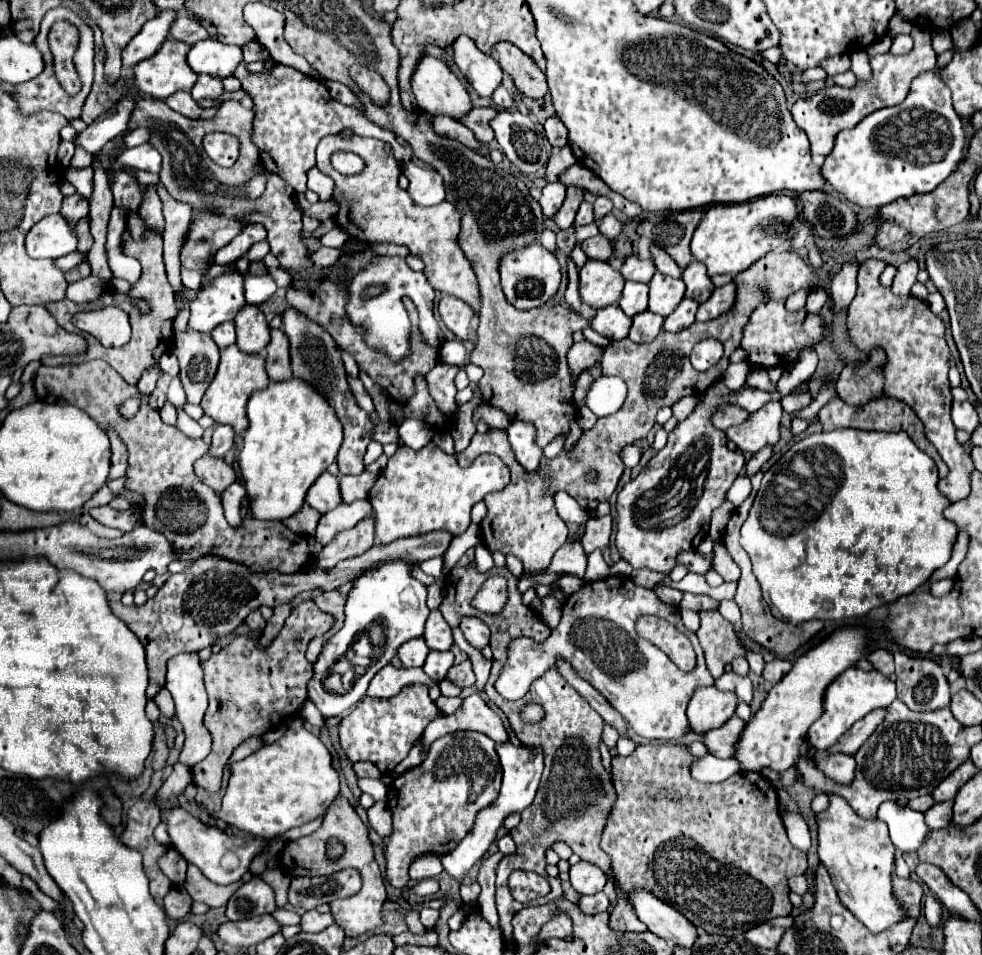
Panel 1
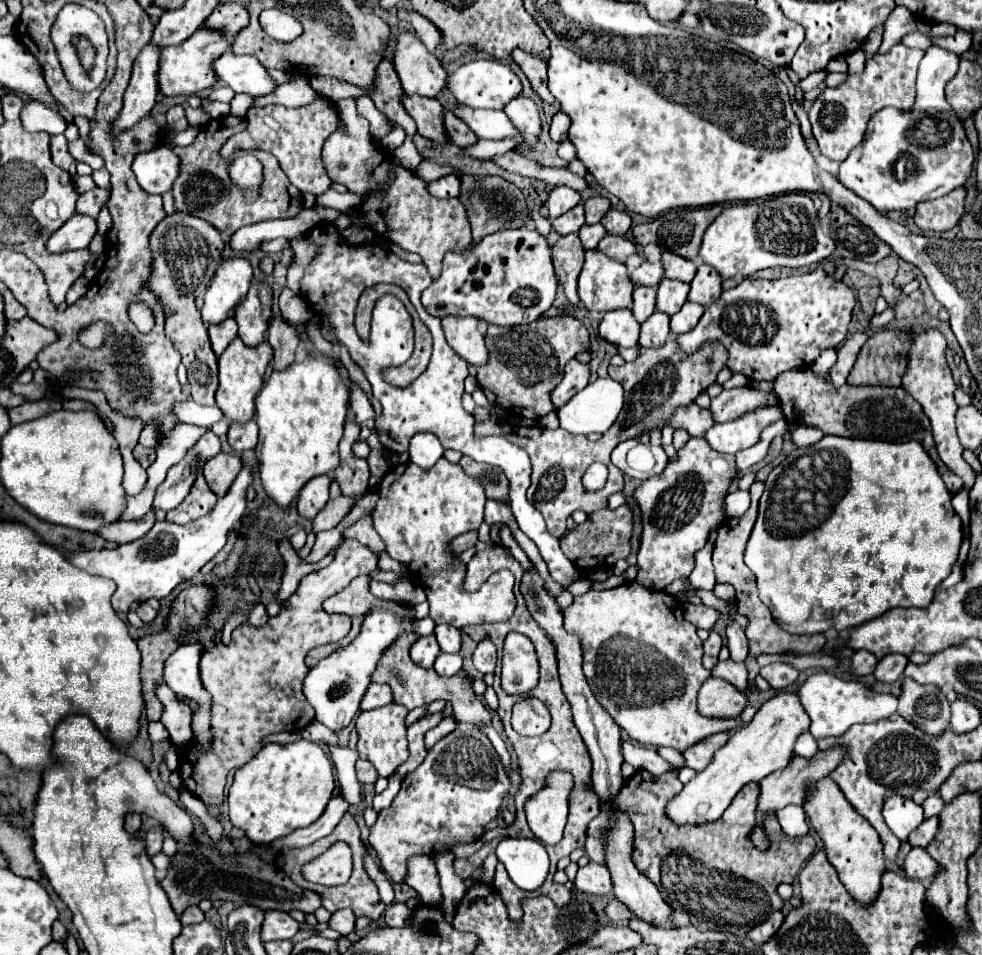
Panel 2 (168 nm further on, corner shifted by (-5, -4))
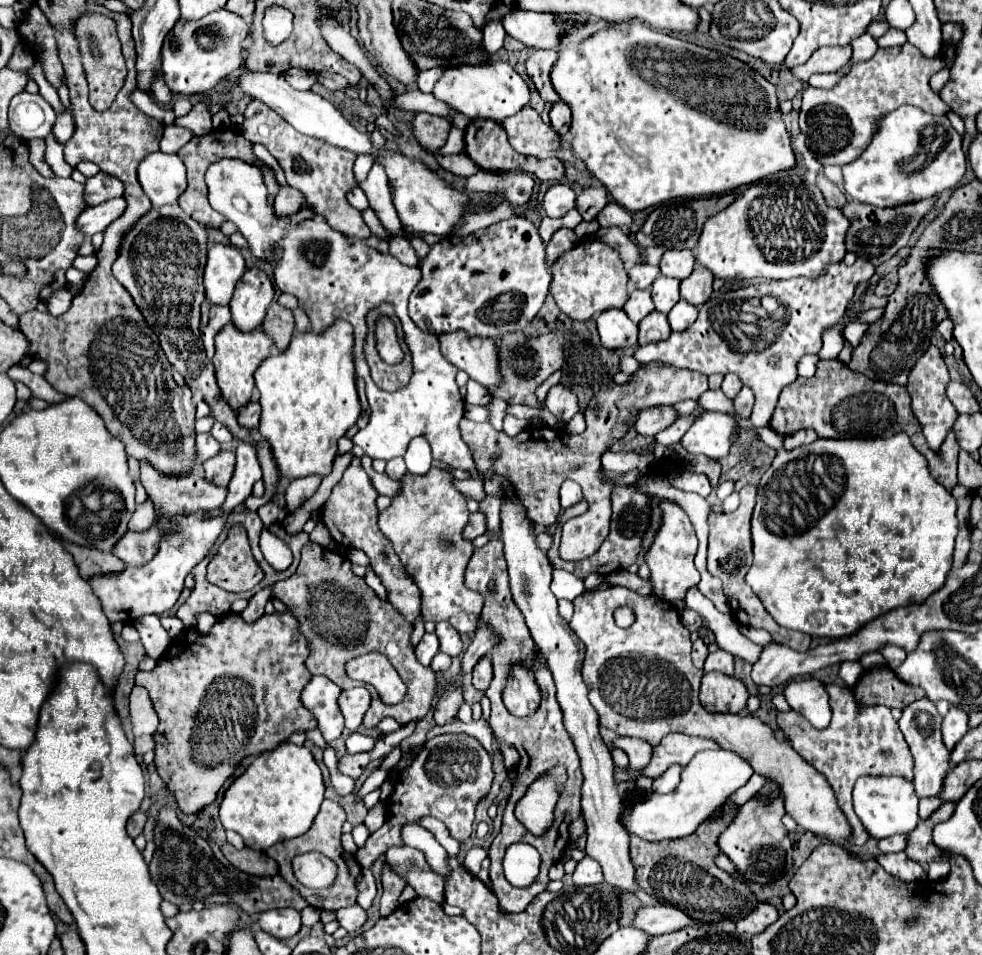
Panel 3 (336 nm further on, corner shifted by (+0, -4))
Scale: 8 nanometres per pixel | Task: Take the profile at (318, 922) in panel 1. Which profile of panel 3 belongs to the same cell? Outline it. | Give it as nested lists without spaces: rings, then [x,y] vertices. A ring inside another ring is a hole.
[[[351,905],[351,907],[347,907],[347,909],[339,909],[335,915],[337,915],[337,923],[339,923],[343,929],[347,929],[349,933],[359,931],[361,925],[365,923],[365,919],[367,919],[365,911],[363,911],[359,905]]]

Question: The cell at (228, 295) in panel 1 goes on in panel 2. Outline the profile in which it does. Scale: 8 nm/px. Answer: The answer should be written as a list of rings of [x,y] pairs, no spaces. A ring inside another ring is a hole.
[[[246,257],[224,259],[204,295],[204,307],[200,311],[202,319],[210,325],[228,319],[242,297],[246,297],[250,281],[252,265]]]

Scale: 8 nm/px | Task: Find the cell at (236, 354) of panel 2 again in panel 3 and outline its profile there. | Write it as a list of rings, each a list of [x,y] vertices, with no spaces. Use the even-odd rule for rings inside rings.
[[[229,323],[215,337],[215,347],[217,347],[217,351],[213,355],[213,365],[215,365],[215,373],[217,373],[217,383],[219,383],[221,395],[231,405],[233,411],[239,411],[251,399],[251,393],[253,393],[253,387],[255,387],[253,373],[265,361],[265,357],[271,355],[273,341],[271,341],[271,337],[267,337],[263,333],[263,329],[255,329],[251,333],[241,333]]]

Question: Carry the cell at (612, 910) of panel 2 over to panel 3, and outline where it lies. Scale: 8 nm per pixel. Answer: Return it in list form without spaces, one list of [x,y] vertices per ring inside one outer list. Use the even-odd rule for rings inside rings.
[[[657,903],[653,907],[641,907],[637,909],[637,915],[633,919],[633,927],[643,929],[647,935],[661,935],[667,931],[677,931],[685,925],[695,923],[691,917],[687,917],[683,911]]]

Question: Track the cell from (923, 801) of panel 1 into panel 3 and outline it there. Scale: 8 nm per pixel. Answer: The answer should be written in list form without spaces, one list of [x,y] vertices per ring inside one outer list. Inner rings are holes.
[[[927,797],[927,799],[921,799],[919,801],[919,817],[921,819],[927,819],[943,801],[939,797]]]

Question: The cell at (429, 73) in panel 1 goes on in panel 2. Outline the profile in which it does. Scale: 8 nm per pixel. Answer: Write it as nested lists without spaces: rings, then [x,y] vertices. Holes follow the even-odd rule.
[[[404,31],[398,35],[392,63],[404,93],[436,97],[444,89],[448,73],[440,65],[438,57],[428,53],[414,33]]]

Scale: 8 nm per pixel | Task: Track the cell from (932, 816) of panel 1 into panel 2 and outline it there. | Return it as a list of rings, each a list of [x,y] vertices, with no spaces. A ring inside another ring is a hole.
[[[930,817],[914,833],[908,835],[908,843],[912,847],[926,847],[936,835],[936,829],[938,829],[938,817]]]

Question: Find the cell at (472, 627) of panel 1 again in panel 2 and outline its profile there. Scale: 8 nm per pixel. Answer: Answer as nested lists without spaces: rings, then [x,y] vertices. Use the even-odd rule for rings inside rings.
[[[482,641],[478,643],[474,655],[474,667],[486,675],[486,673],[494,673],[494,667],[496,667],[496,647],[492,645],[492,641]]]

